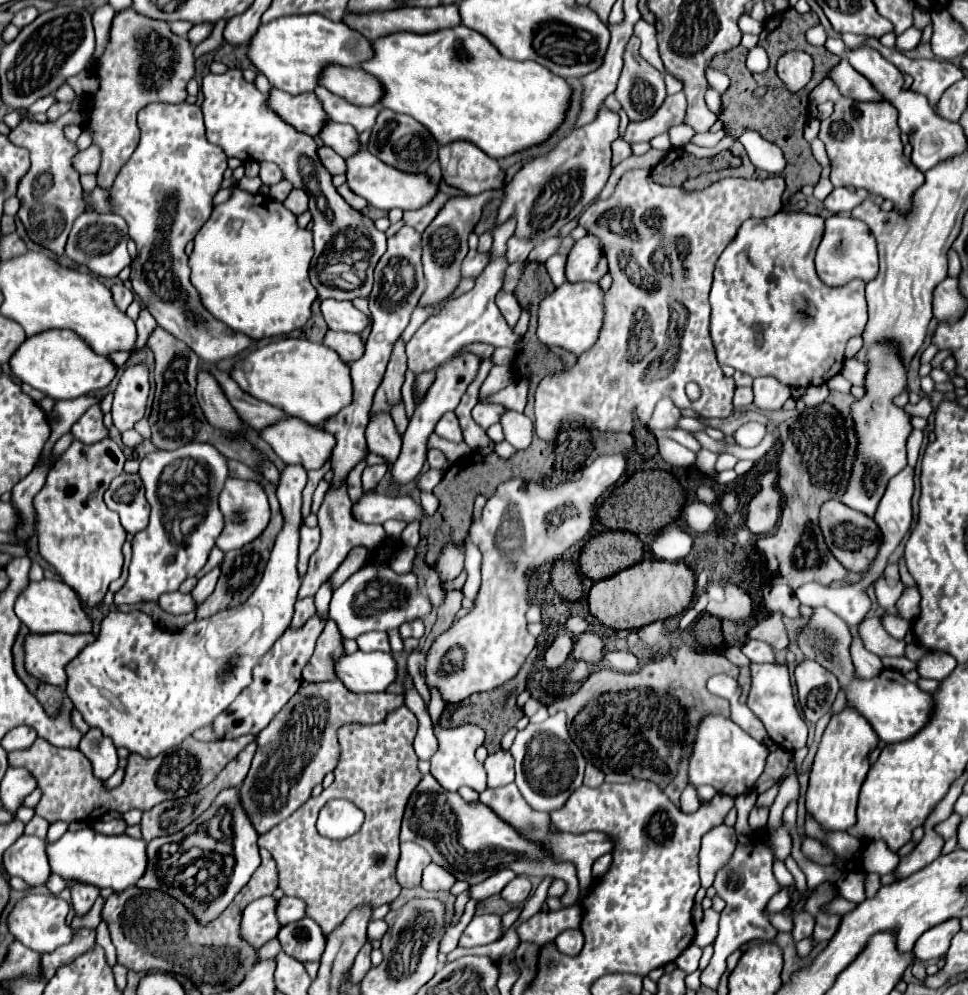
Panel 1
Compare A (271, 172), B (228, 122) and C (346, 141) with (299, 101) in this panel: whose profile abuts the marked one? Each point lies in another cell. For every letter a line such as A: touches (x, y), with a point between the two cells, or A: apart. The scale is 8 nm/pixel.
A: apart
B: touches (286, 120)
C: touches (324, 127)

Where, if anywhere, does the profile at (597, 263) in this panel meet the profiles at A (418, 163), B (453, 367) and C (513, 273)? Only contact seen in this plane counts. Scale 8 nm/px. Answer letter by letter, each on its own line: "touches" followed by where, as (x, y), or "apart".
A: apart
B: apart
C: apart

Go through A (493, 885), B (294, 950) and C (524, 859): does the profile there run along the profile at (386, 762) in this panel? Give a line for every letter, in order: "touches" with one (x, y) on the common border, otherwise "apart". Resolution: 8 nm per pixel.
A: apart
B: touches (318, 924)
C: touches (406, 807)

